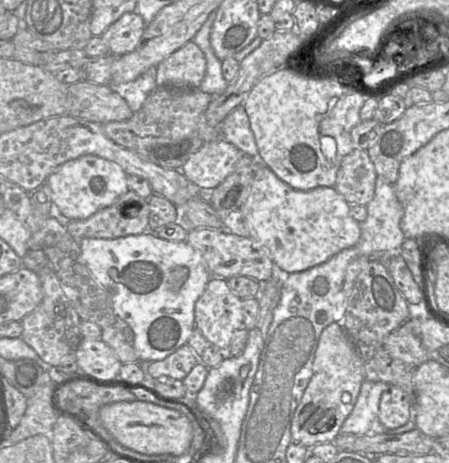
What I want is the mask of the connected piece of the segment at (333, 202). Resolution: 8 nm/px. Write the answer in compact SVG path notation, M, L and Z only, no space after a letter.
M263 164L257 168L249 195L240 210L248 237L267 251L279 270L288 274L328 261L340 251L356 245L361 237L361 223L352 217L350 204L335 188L296 190Z

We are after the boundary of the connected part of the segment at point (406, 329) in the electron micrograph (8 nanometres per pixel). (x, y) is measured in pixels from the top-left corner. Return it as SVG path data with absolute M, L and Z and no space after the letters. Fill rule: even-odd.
M412 317L384 339L384 348L395 359L419 366L430 360L418 336L419 318Z

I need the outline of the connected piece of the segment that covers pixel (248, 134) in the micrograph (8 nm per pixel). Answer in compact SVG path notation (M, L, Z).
M243 104L236 107L220 124L221 139L233 144L242 154L259 160L255 137Z

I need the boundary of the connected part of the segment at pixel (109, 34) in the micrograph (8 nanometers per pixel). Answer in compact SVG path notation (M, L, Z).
M136 11L123 14L100 36L110 48L110 54L120 57L139 45L146 24Z

